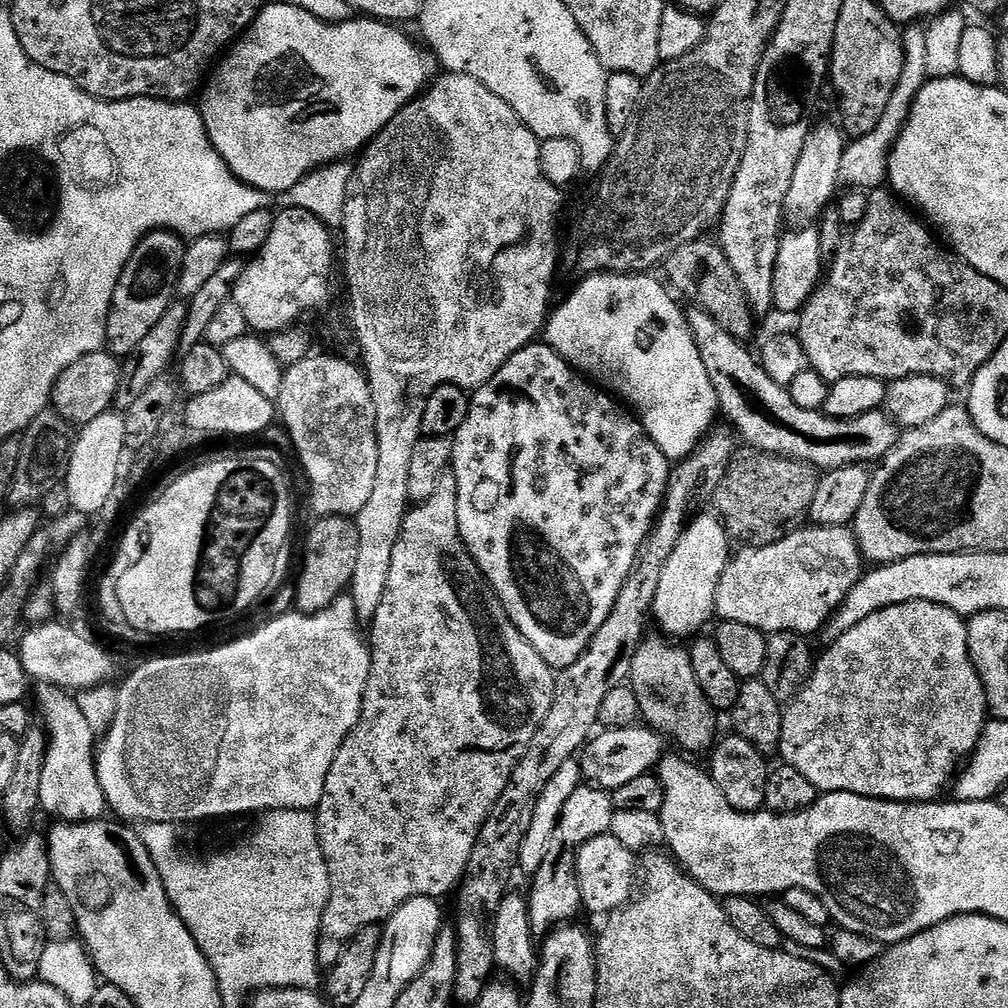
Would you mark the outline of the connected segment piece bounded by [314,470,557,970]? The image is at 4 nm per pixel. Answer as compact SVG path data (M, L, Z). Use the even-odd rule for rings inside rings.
M451 470L442 474L433 497L422 504L409 507L408 513L404 516L400 537L390 558L386 594L382 594L382 606L378 606L376 617L370 622L370 628L372 628L372 636L370 632L372 661L360 721L356 723L346 742L342 742L334 758L334 766L330 766L330 774L326 774L326 790L322 790L320 805L314 809L318 838L330 874L330 898L322 914L322 926L318 934L318 962L324 970L336 965L338 958L342 958L346 946L354 938L354 934L366 930L366 926L383 925L403 904L414 898L423 896L441 898L440 896L446 895L448 891L451 893L459 885L464 879L470 854L474 854L474 842L478 842L478 834L486 818L494 810L498 798L502 798L502 790L506 790L522 754L526 754L530 742L534 742L534 734L538 734L554 702L557 673L545 662L542 654L538 654L538 650L534 650L534 646L530 646L530 642L526 642L523 634L512 625L512 619L506 614L502 602L496 596L496 591L488 585L488 581L480 572L480 567L474 562L464 544L464 539L460 536L458 478Z

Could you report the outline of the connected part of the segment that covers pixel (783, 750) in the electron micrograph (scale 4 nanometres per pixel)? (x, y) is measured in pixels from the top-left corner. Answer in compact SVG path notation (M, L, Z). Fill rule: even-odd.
M906 602L902 606L894 606L882 610L878 614L870 614L870 618L866 618L862 622L858 622L858 626L854 626L854 630L850 630L846 634L842 634L842 638L838 638L833 644L827 645L823 649L825 652L819 653L818 659L815 661L812 676L808 680L808 684L801 692L798 693L796 699L784 708L784 717L782 718L782 738L780 739L779 759L784 760L783 763L789 768L798 770L798 774L802 774L809 780L814 782L817 793L825 792L849 792L850 794L858 794L866 798L874 798L875 800L896 800L900 804L931 804L939 801L944 791L949 791L950 785L955 781L958 773L961 771L962 765L972 755L972 751L978 746L978 738L982 734L986 723L986 713L988 712L988 699L984 693L982 686L982 678L978 674L978 670L974 666L974 662L970 658L970 646L968 645L968 626L965 617L959 616L954 610L950 610L946 606L938 606L934 602Z

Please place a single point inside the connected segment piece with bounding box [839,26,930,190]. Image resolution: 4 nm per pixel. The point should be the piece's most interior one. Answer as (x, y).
(864, 166)

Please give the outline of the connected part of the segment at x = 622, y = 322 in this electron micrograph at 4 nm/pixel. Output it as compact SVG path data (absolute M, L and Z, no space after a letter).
M592 274L587 278L589 280L582 281L557 308L555 305L551 309L542 333L543 339L549 348L554 349L577 372L595 382L605 392L623 401L638 417L640 425L646 430L646 434L650 434L650 438L656 443L658 450L662 450L662 454L666 454L668 461L679 462L684 460L700 445L701 440L712 431L718 420L720 406L718 394L714 394L714 385L710 382L710 374L706 374L706 365L703 364L702 358L698 355L698 346L694 346L694 338L688 329L688 317L685 309L683 307L680 309L672 301L673 293L663 283L660 285L658 281L651 280L653 277L648 274Z

